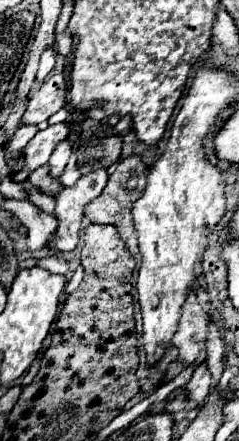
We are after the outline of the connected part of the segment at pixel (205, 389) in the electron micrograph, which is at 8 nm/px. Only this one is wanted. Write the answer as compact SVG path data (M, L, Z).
M202 364L202 366L198 366L198 368L194 370L194 376L192 376L192 380L188 382L186 392L188 392L188 394L186 394L188 400L194 400L194 402L198 404L198 408L204 406L206 396L208 396L208 392L210 392L210 372L208 372L208 366L206 366L206 364Z

